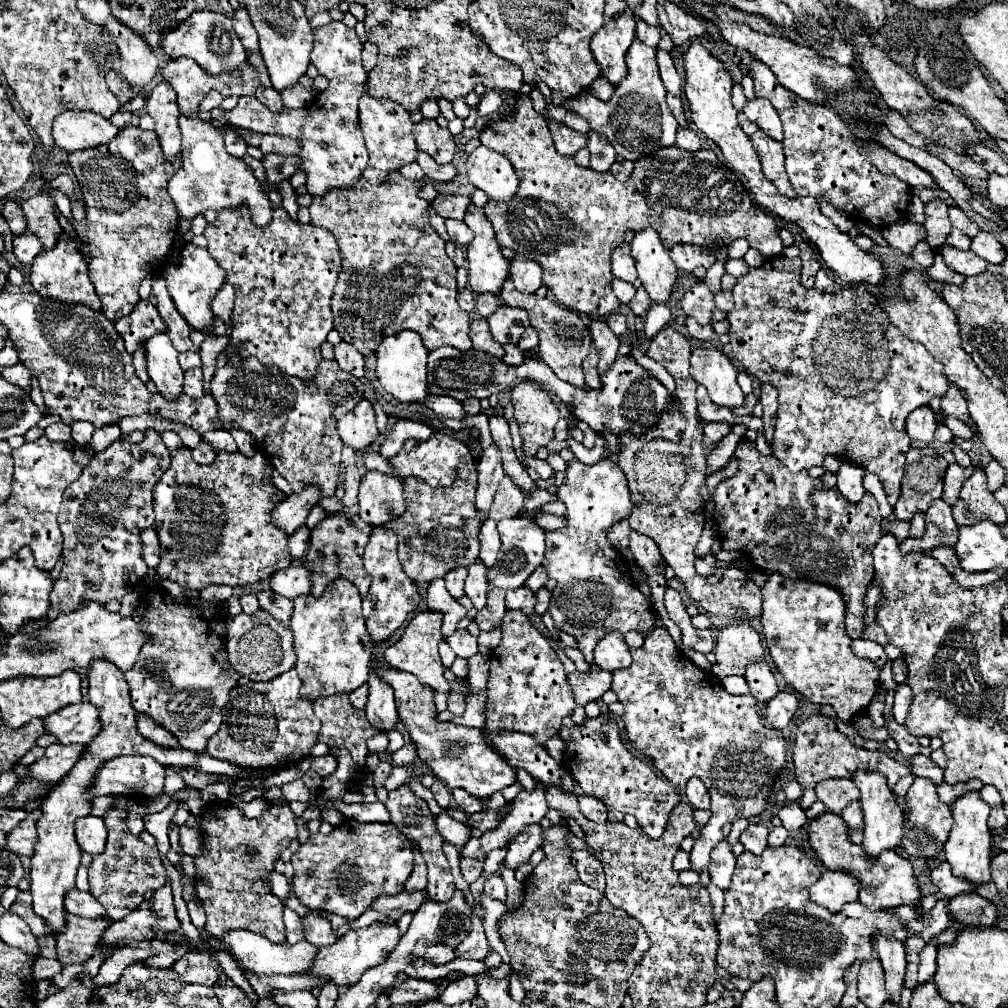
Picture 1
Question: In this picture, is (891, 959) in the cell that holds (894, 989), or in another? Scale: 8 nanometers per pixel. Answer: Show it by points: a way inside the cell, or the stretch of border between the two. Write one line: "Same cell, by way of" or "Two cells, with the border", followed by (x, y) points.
Same cell, by way of (893, 973)

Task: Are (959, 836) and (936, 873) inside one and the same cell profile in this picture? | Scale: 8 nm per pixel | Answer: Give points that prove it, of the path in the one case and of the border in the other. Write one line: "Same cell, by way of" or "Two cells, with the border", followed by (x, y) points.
Two cells, with the border (944, 859), (950, 864), (953, 874), (955, 876), (958, 876), (958, 879), (969, 880), (969, 882), (972, 883), (974, 887), (976, 887)

